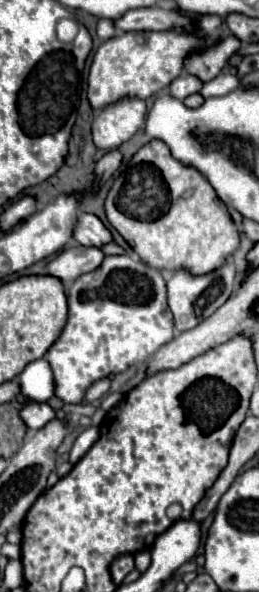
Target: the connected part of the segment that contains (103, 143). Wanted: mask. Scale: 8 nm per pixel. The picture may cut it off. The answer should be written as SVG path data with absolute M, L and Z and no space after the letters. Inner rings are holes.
M125 98L107 106L93 118L93 142L101 150L115 150L127 142L145 122L145 100Z

